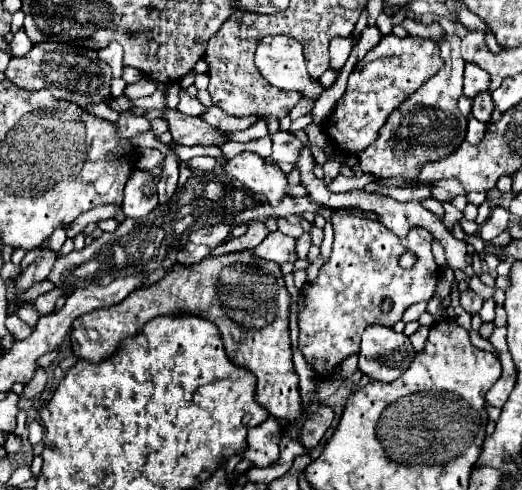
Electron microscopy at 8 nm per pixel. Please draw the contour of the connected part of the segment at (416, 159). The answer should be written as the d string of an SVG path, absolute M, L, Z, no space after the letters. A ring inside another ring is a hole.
M443 36L439 42L441 58L445 62L445 70L437 72L435 78L429 78L401 108L397 108L385 126L379 132L379 138L359 154L359 164L363 172L371 172L377 178L395 178L403 176L415 180L417 172L425 162L441 160L461 146L465 140L467 118L463 118L457 110L457 100L463 88L463 68L465 60L459 54L461 38ZM421 112L433 112L435 116L421 116Z

